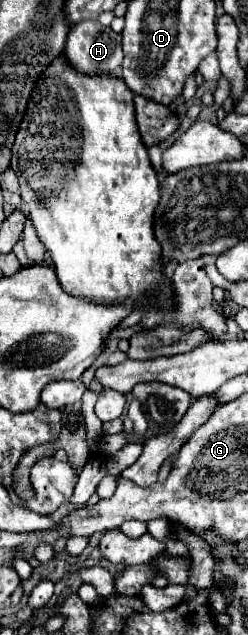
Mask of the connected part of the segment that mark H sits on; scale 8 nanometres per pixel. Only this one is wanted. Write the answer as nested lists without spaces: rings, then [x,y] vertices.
[[[81,21],[69,27],[65,55],[83,73],[115,73],[123,61],[121,35],[99,21]]]

